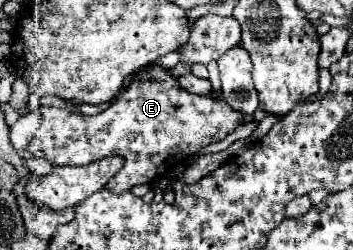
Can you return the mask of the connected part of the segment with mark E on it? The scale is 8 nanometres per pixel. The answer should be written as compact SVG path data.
M148 66L138 72L126 92L104 112L96 116L82 116L62 112L58 108L42 108L42 124L38 134L28 144L28 150L38 150L54 166L84 166L106 156L122 156L122 170L106 184L114 194L130 192L136 184L152 184L154 178L164 176L174 166L196 154L200 148L220 142L242 122L224 100L212 100L178 90L174 76L158 66Z

